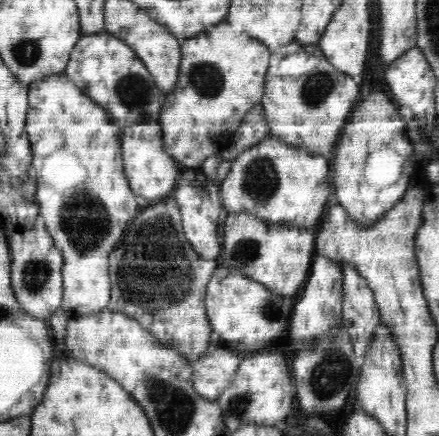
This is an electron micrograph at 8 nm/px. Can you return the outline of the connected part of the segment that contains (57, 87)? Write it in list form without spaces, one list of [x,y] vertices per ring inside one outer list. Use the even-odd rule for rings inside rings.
[[[64,73],[45,81],[37,81],[28,85],[29,109],[26,115],[26,133],[30,139],[32,151],[32,168],[37,180],[36,201],[39,215],[43,217],[49,235],[57,248],[61,249],[64,265],[62,311],[70,319],[85,317],[85,314],[99,313],[108,307],[111,300],[111,282],[109,276],[109,254],[113,245],[123,237],[127,226],[143,207],[140,198],[130,189],[128,177],[125,176],[121,143],[124,128],[112,123],[107,110],[87,96],[77,84]],[[57,131],[63,134],[63,145],[51,151],[49,155],[37,155],[41,149],[43,133]]]

